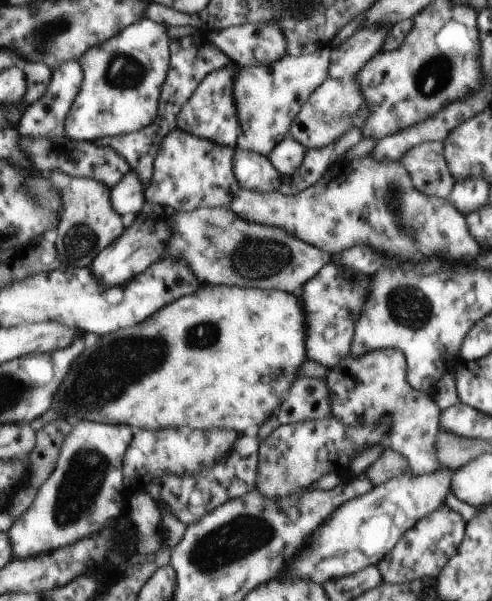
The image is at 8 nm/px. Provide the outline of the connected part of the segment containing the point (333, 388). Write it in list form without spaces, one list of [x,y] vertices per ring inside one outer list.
[[[375,349],[359,358],[353,358],[351,353],[335,368],[329,369],[323,378],[329,394],[331,394],[331,416],[341,420],[347,426],[363,428],[363,426],[389,426],[389,441],[387,446],[408,459],[410,472],[429,476],[440,466],[437,458],[437,436],[441,431],[440,417],[442,412],[431,393],[415,390],[408,383],[408,363],[404,351],[397,349]]]

